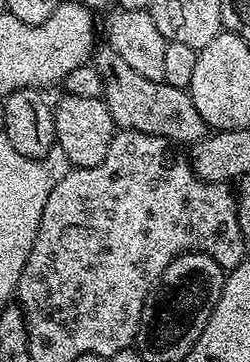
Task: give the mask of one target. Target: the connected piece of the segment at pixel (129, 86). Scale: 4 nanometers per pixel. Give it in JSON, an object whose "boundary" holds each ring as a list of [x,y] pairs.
{"boundary":[[[109,43],[95,48],[92,63],[102,80],[101,98],[108,111],[112,111],[112,119],[119,130],[144,131],[144,135],[160,135],[171,143],[193,143],[208,136],[208,127],[204,119],[200,119],[200,111],[196,111],[187,90],[167,85],[165,81],[144,79],[144,75],[132,71],[132,67],[112,51]]]}

